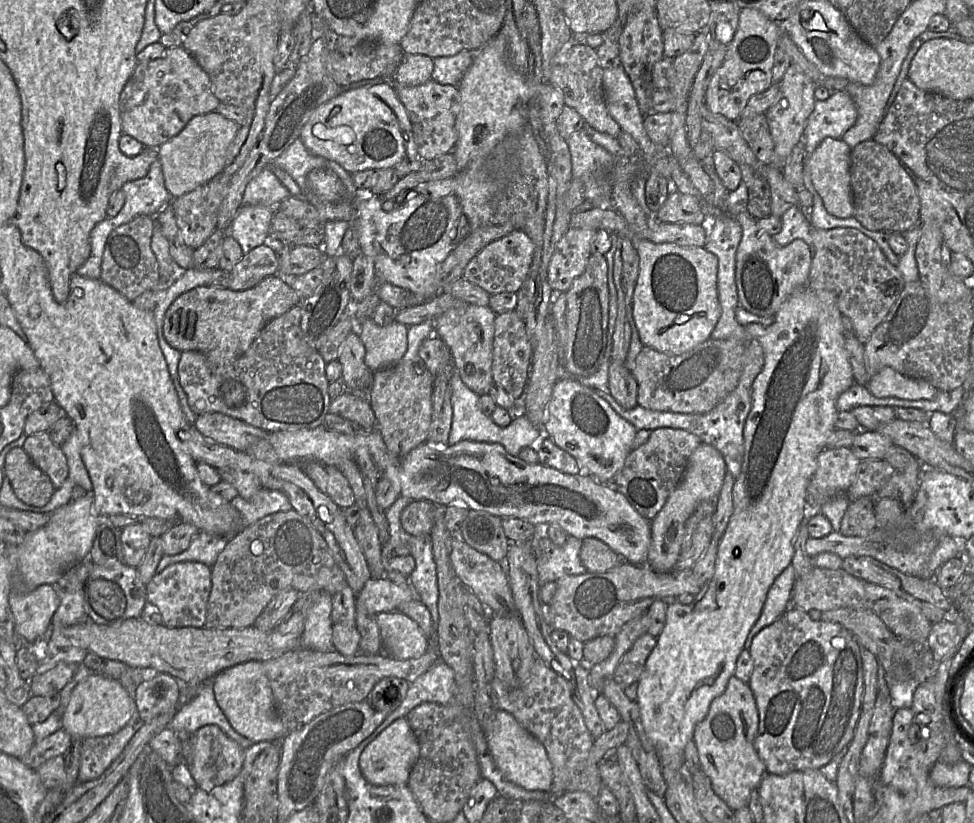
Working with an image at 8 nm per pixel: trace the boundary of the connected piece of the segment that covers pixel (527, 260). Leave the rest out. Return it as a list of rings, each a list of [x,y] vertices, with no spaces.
[[[514,230],[485,246],[466,265],[463,277],[490,295],[501,292],[517,293],[524,283],[532,262],[535,247],[522,230]]]

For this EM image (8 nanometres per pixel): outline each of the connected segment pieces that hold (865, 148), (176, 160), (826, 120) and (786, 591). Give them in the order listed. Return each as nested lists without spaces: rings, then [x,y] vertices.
[[[869,139],[852,148],[850,180],[853,216],[866,229],[902,233],[920,224],[920,200],[914,179],[900,160],[885,146]]]
[[[215,111],[197,115],[180,133],[156,149],[162,166],[164,185],[172,198],[193,191],[223,170],[228,147],[239,128],[237,123]]]
[[[847,91],[832,93],[826,100],[815,100],[803,133],[806,159],[827,137],[841,139],[857,120],[857,109]]]
[[[792,563],[775,579],[774,583],[768,591],[766,601],[764,603],[760,617],[752,627],[748,637],[746,639],[744,649],[750,649],[754,637],[766,626],[771,625],[778,619],[780,619],[789,609],[794,608],[791,604],[792,590],[795,585],[795,569]]]

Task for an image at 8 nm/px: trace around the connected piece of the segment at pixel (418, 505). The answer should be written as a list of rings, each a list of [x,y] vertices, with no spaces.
[[[426,500],[411,501],[400,516],[406,533],[413,536],[430,535],[434,522],[435,504]]]

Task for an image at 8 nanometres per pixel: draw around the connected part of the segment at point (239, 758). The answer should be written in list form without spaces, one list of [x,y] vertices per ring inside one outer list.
[[[206,725],[190,735],[192,754],[187,766],[196,781],[196,786],[210,791],[232,781],[242,770],[245,749],[216,725]]]

